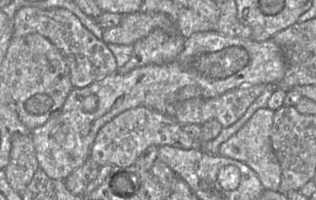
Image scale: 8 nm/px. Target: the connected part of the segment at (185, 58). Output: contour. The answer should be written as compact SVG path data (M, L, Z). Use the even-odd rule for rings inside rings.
M215 31L197 32L186 38L183 50L176 59L165 64L149 64L135 68L127 74L113 73L83 88L73 88L57 115L44 125L31 130L39 168L51 179L64 181L90 156L98 131L120 113L135 107L146 107L174 117L176 105L194 97L210 99L249 84L278 84L284 77L286 63L280 47L273 41L257 42L253 39L229 36Z

